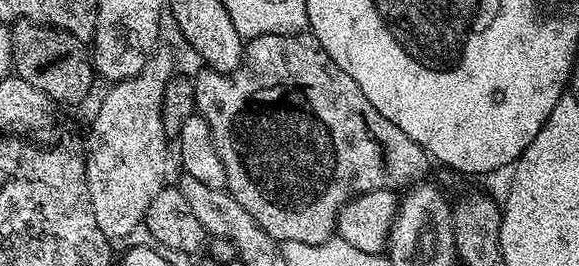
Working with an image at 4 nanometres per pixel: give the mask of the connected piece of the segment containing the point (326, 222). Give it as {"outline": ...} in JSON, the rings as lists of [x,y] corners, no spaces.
{"outline":[[[311,32],[258,36],[245,45],[244,59],[241,60],[237,70],[232,70],[229,74],[207,68],[201,71],[201,74],[195,76],[193,81],[196,97],[195,113],[201,114],[206,124],[210,124],[214,148],[218,148],[218,156],[222,156],[222,168],[226,168],[228,181],[226,189],[232,199],[242,204],[242,208],[246,208],[246,212],[250,212],[250,216],[254,216],[254,220],[269,236],[276,239],[277,243],[297,241],[301,244],[318,245],[324,241],[330,241],[336,234],[336,215],[351,198],[368,194],[371,190],[395,191],[396,186],[407,188],[429,177],[429,154],[417,142],[410,140],[410,136],[406,136],[406,132],[402,132],[398,124],[386,120],[386,116],[382,116],[382,112],[378,112],[378,108],[374,108],[374,104],[366,100],[362,88],[358,88],[358,84],[354,84],[354,80],[350,80],[350,76],[346,76],[346,72],[342,72],[342,68],[338,68],[334,60],[330,60],[322,44],[318,44],[318,40]]]}

